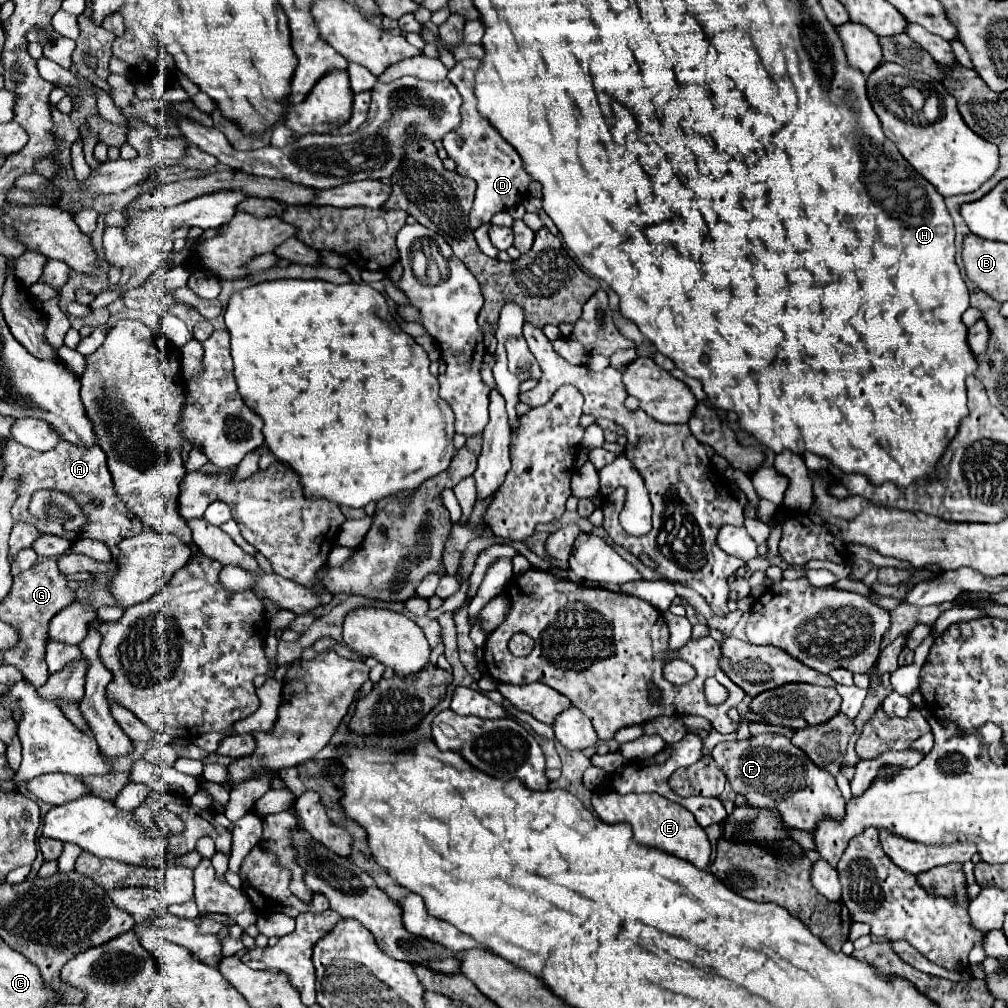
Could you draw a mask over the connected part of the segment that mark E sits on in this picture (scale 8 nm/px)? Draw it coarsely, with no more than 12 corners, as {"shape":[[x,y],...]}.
{"shape":[[593,792],[605,824],[701,870],[711,844],[687,808],[659,794]]}

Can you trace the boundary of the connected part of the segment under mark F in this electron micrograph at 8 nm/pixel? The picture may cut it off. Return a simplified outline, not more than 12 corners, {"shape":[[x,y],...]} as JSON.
{"shape":[[781,734],[713,758],[751,806],[813,832],[843,820],[835,778]]}

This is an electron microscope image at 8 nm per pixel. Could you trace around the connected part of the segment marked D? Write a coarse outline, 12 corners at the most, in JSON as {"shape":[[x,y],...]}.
{"shape":[[479,60],[457,62],[461,124],[443,148],[477,182],[469,230],[527,198],[517,150],[477,112]]}

